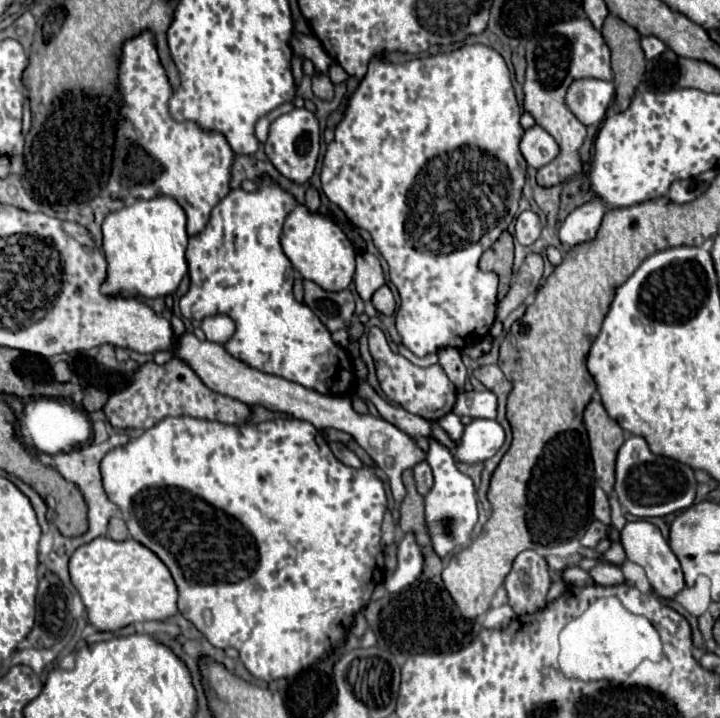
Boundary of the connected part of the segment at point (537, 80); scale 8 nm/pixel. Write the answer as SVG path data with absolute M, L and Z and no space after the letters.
M576 18L570 22L554 24L544 34L530 38L526 44L526 62L528 68L524 82L524 108L534 116L536 124L542 126L560 146L560 154L538 170L538 184L554 186L566 180L570 174L580 172L582 162L576 152L586 138L586 126L578 122L578 118L566 106L566 92L570 84L580 78L612 80L610 48L588 18Z

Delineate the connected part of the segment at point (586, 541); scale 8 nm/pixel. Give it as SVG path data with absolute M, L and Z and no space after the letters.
M594 520L580 542L582 542L582 546L586 546L586 548L596 548L596 544L598 544L604 536L606 536L606 526L604 526L600 520Z

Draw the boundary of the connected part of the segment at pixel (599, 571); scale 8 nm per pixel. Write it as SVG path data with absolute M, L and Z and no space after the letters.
M596 564L592 570L590 570L590 576L596 584L602 584L602 586L612 586L612 584L624 584L624 574L618 566L614 564Z

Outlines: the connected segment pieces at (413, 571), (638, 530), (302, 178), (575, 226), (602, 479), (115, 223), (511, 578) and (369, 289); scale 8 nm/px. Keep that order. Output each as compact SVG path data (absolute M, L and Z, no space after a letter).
M406 532L398 542L398 566L392 574L384 578L384 588L388 592L398 592L414 584L424 572L424 550L416 542L412 532Z
M646 520L628 522L620 536L622 536L622 544L624 544L628 560L640 564L646 570L648 580L652 582L652 586L656 588L656 592L662 598L676 598L676 594L684 590L686 582L684 582L684 574L682 574L680 562L678 562L678 558L674 556L674 552L668 546L668 542L664 540L664 536L660 534L660 530L654 524L646 522Z
M292 108L288 114L278 116L270 124L270 134L266 140L266 158L274 164L274 168L288 180L296 184L306 184L314 176L318 148L320 148L320 130L318 120L306 108Z
M592 198L590 202L570 212L568 218L560 224L560 230L558 230L560 242L568 246L576 246L576 244L594 240L604 212L606 212L606 206L598 198Z
M596 396L586 412L584 412L584 426L588 430L588 440L590 440L590 452L594 460L594 476L600 488L606 494L614 492L614 464L616 464L616 454L620 446L624 444L624 430L616 420L612 420L600 398Z
M170 196L136 200L122 210L110 212L102 224L102 234L108 262L108 280L102 286L102 292L106 294L128 292L146 298L166 296L176 292L178 284L188 274L186 214Z
M524 550L514 560L512 572L506 578L510 608L520 614L530 614L546 606L546 592L550 588L548 562L536 550Z
M358 254L356 256L356 274L354 274L354 284L356 284L356 292L360 294L362 300L370 300L372 294L384 284L384 272L380 266L380 260L370 254Z

